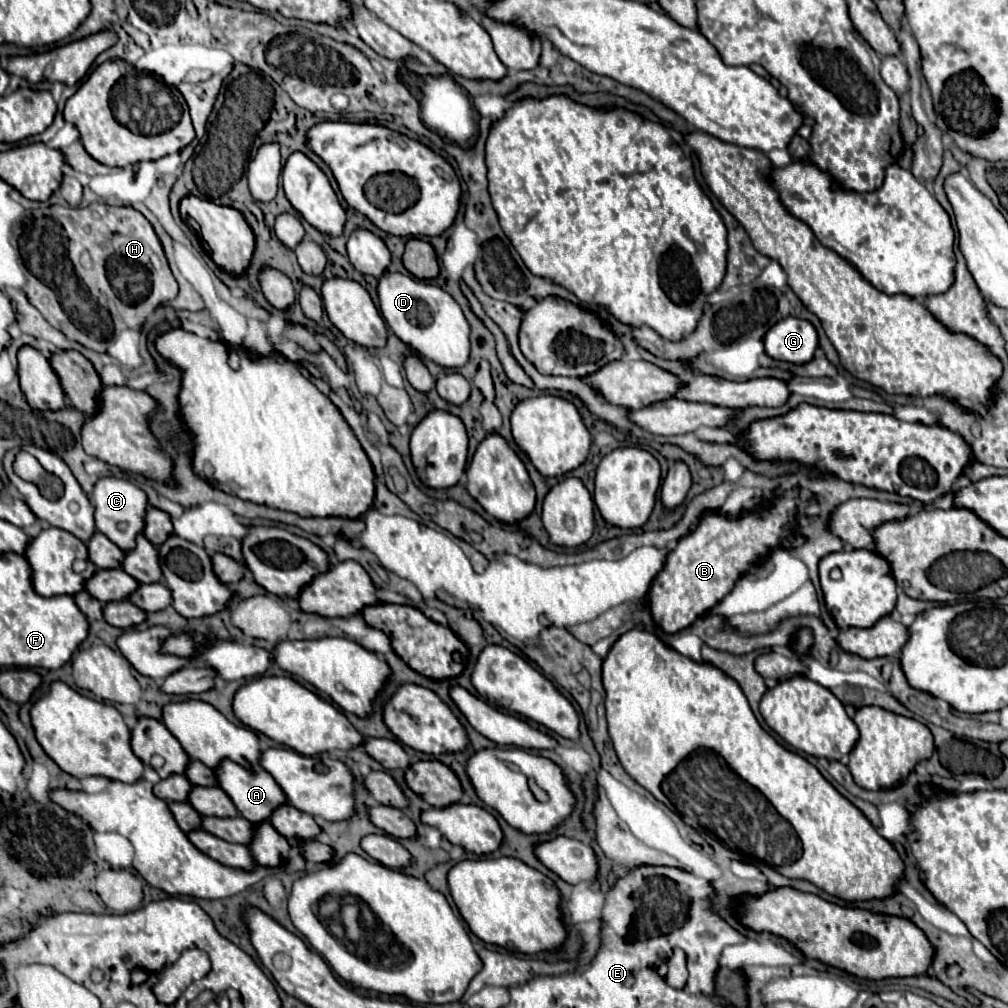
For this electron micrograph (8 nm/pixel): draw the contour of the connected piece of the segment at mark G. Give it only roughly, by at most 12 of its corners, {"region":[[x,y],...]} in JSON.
{"region":[[789,316],[763,342],[773,360],[805,364],[817,350],[811,322]]}

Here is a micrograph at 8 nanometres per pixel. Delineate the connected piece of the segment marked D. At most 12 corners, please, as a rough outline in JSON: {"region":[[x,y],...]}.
{"region":[[385,272],[379,308],[419,356],[469,360],[469,324],[443,288]]}

